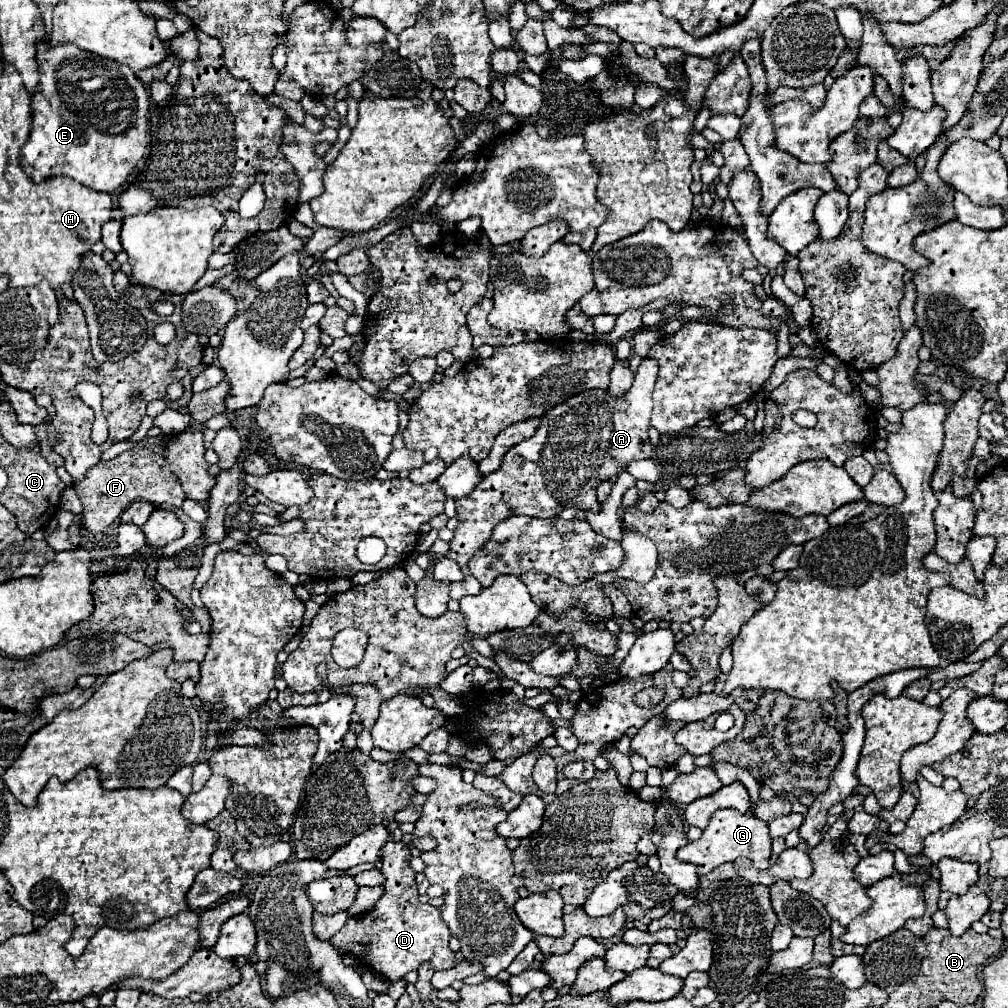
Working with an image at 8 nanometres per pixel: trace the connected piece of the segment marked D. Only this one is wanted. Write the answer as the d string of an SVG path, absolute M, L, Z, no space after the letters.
M387 842L381 850L381 872L385 874L385 892L365 916L353 916L329 940L341 954L353 954L363 960L367 970L375 970L387 980L401 980L407 972L417 970L421 964L431 964L435 970L447 970L455 964L449 950L449 928L441 920L441 912L431 904L417 900L415 872L409 868L411 852L403 842Z

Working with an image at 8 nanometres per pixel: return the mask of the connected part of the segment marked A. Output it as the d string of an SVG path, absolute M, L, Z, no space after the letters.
M645 358L635 372L631 390L623 396L611 396L607 390L587 390L551 408L541 418L541 424L531 438L509 448L499 472L485 476L469 496L455 502L459 526L455 528L447 558L461 566L465 578L451 584L453 600L481 592L481 584L471 576L467 562L479 548L483 548L499 522L509 516L555 518L569 506L597 510L599 500L595 490L603 480L625 472L627 464L633 460L653 458L655 450L649 440L649 408L657 370L657 362Z

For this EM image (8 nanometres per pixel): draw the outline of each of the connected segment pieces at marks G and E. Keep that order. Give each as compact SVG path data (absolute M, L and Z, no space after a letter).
M717 810L715 816L711 816L709 826L703 830L701 838L685 844L677 852L677 858L681 862L691 862L697 866L699 876L709 874L713 868L717 868L725 862L733 862L739 856L749 858L755 864L755 868L759 868L759 870L769 868L771 836L769 836L769 828L763 820L755 818L753 814L741 814L735 810Z
M39 44L39 90L33 94L33 128L29 140L21 148L21 168L35 182L45 182L53 176L67 176L97 192L121 192L129 186L133 168L145 154L147 146L147 114L149 94L141 80L123 64L103 60L75 48L75 44L63 44L59 48L43 50Z

